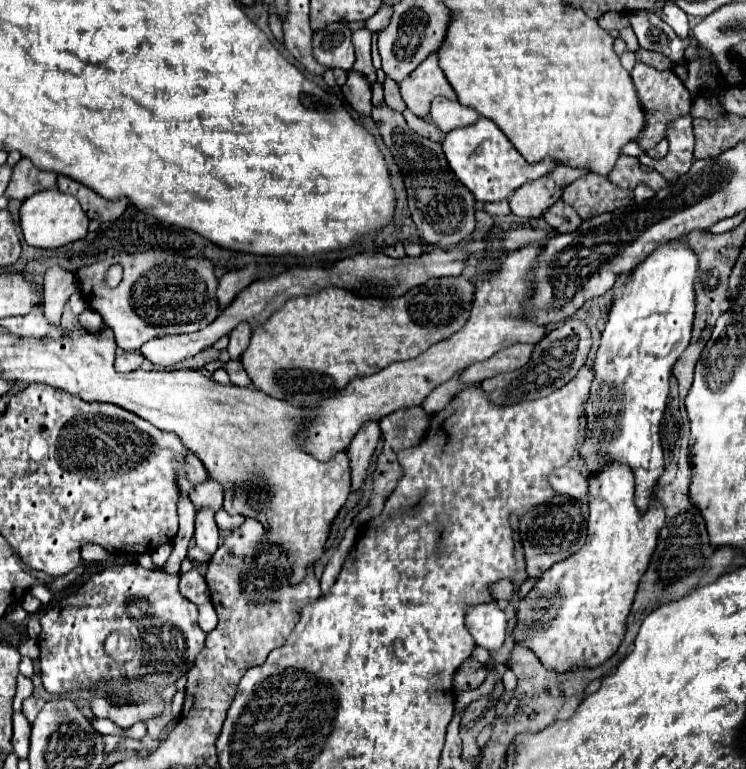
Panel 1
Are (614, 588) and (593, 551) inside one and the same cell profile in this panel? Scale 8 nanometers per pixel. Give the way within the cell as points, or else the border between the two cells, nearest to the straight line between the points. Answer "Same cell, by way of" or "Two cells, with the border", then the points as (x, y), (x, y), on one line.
Same cell, by way of (616, 587)

